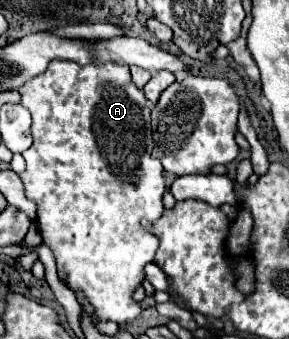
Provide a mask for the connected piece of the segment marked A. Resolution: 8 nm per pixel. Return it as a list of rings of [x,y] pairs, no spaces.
[[[54,59],[48,65],[48,71],[44,71],[44,75],[38,75],[36,79],[30,79],[28,83],[24,83],[24,87],[18,89],[20,97],[22,97],[22,105],[30,109],[32,113],[32,137],[34,143],[22,153],[26,159],[26,169],[24,173],[20,173],[20,179],[24,183],[24,193],[28,199],[32,199],[38,205],[38,227],[40,227],[40,235],[42,241],[52,249],[54,257],[56,257],[56,265],[58,265],[58,275],[62,279],[66,279],[68,287],[74,291],[84,291],[86,297],[90,299],[90,303],[96,309],[96,315],[100,315],[100,319],[104,321],[114,321],[114,323],[126,323],[126,321],[134,321],[140,315],[140,305],[132,299],[132,291],[142,283],[144,277],[144,267],[146,263],[150,263],[154,259],[156,247],[158,247],[158,239],[154,235],[148,235],[142,227],[142,219],[146,221],[156,221],[164,207],[162,207],[162,195],[164,195],[164,169],[160,167],[160,161],[152,159],[152,133],[150,133],[150,103],[144,97],[142,89],[138,89],[132,79],[130,79],[130,67],[128,65],[116,65],[112,61],[108,63],[90,63],[90,65],[78,65],[74,61],[64,61],[64,59]]]

